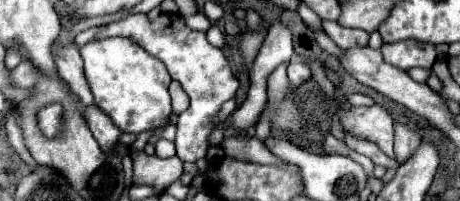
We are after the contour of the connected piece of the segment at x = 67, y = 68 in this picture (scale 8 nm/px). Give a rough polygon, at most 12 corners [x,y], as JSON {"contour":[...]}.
{"contour":[[74,44],[56,58],[56,70],[70,90],[92,106],[84,62]]}

